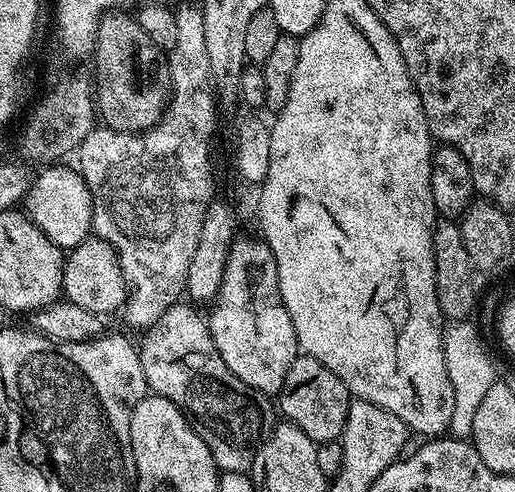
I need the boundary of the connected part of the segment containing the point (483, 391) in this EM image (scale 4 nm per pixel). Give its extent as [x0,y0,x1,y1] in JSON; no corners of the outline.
[443,320,499,439]

